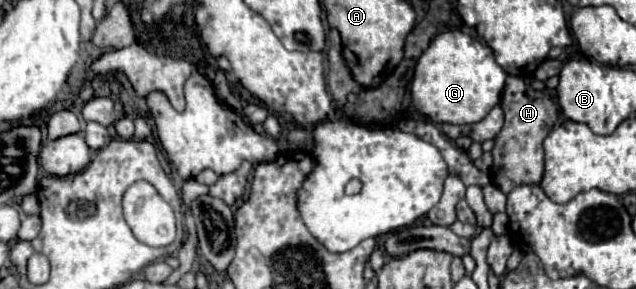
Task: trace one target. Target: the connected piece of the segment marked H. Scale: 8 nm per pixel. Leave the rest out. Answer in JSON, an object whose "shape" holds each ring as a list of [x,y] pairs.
{"shape":[[[520,76],[506,78],[500,106],[504,110],[506,122],[502,132],[494,138],[494,148],[492,148],[494,164],[490,170],[490,178],[492,184],[496,184],[504,194],[510,194],[516,186],[540,184],[544,174],[542,142],[558,118],[558,108],[546,92],[538,92],[532,86],[524,84]]]}

